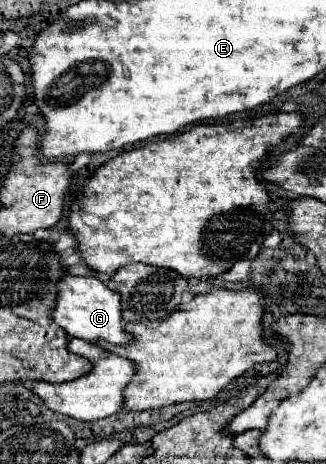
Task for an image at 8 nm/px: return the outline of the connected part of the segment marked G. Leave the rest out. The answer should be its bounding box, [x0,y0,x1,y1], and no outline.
[51,275,133,345]

